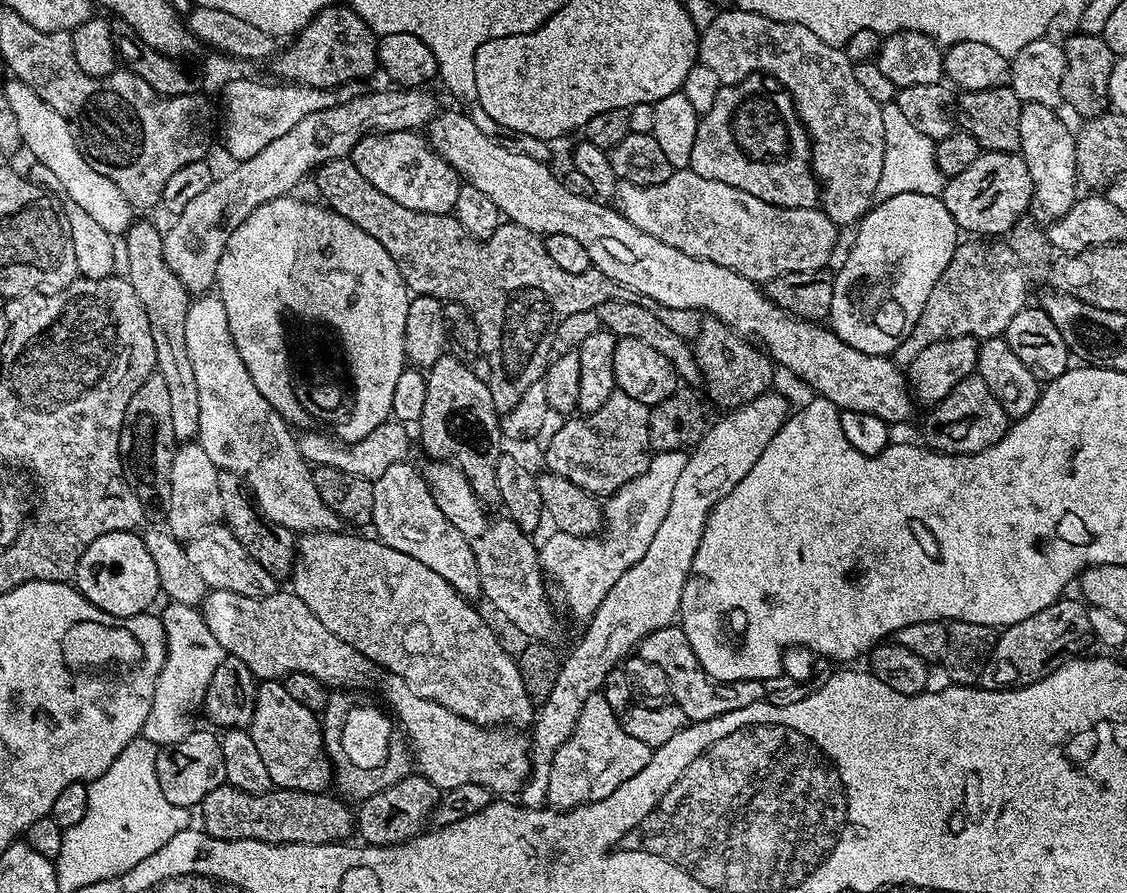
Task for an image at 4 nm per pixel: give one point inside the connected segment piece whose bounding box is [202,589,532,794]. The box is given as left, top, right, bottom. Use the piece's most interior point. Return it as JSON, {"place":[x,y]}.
{"place":[274,635]}

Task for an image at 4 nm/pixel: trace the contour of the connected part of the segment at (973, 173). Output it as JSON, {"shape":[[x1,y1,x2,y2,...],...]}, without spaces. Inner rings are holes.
{"shape":[[981,151,980,157,962,174,947,177,942,199,961,233,977,232,980,238,1000,238,1029,211,1028,203,1033,203,1030,172,1019,154]]}

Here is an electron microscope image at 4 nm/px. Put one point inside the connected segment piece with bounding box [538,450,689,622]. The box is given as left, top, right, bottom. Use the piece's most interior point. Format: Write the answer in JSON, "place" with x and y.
{"place":[584,567]}

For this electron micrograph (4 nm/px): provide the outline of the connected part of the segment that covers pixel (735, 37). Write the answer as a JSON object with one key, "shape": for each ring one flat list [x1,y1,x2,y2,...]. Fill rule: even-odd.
{"shape":[[735,6,729,8,729,12,720,10,714,22,699,33,699,63,710,66,710,70,718,74,721,85,736,84,757,74,778,74,781,88,792,95,800,122,810,137,812,170,822,189,822,211,837,226,855,225,873,205,878,178,882,176,885,109,874,102,874,98,870,98,870,94,866,94,866,89,859,84,853,61,848,61,843,47,822,42,818,34,806,30,806,26,801,24,783,24,781,20,771,20]]}

